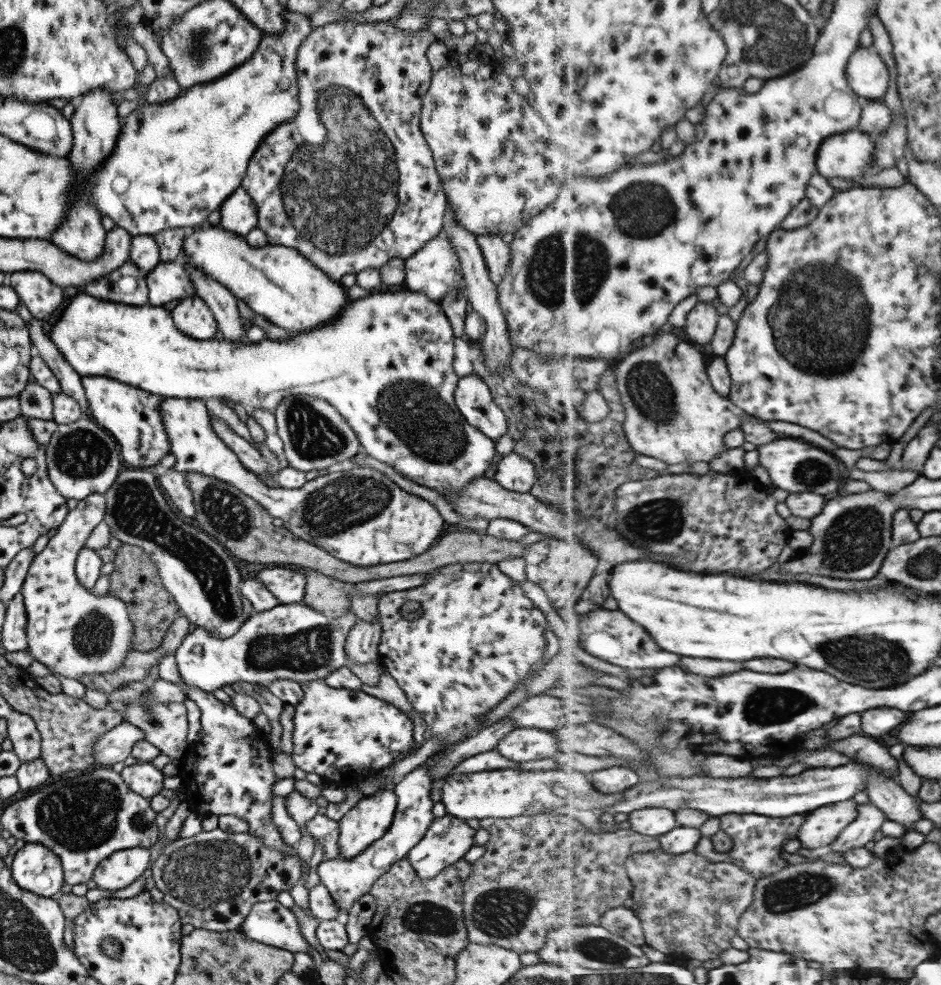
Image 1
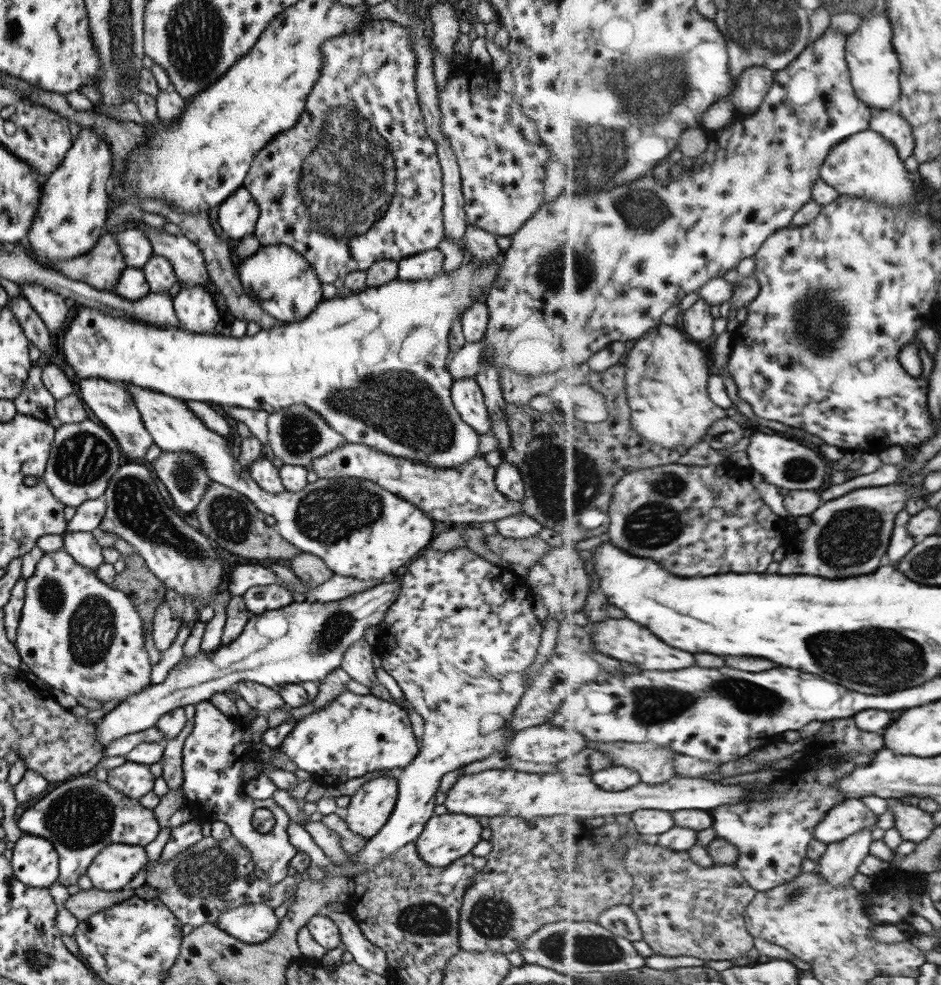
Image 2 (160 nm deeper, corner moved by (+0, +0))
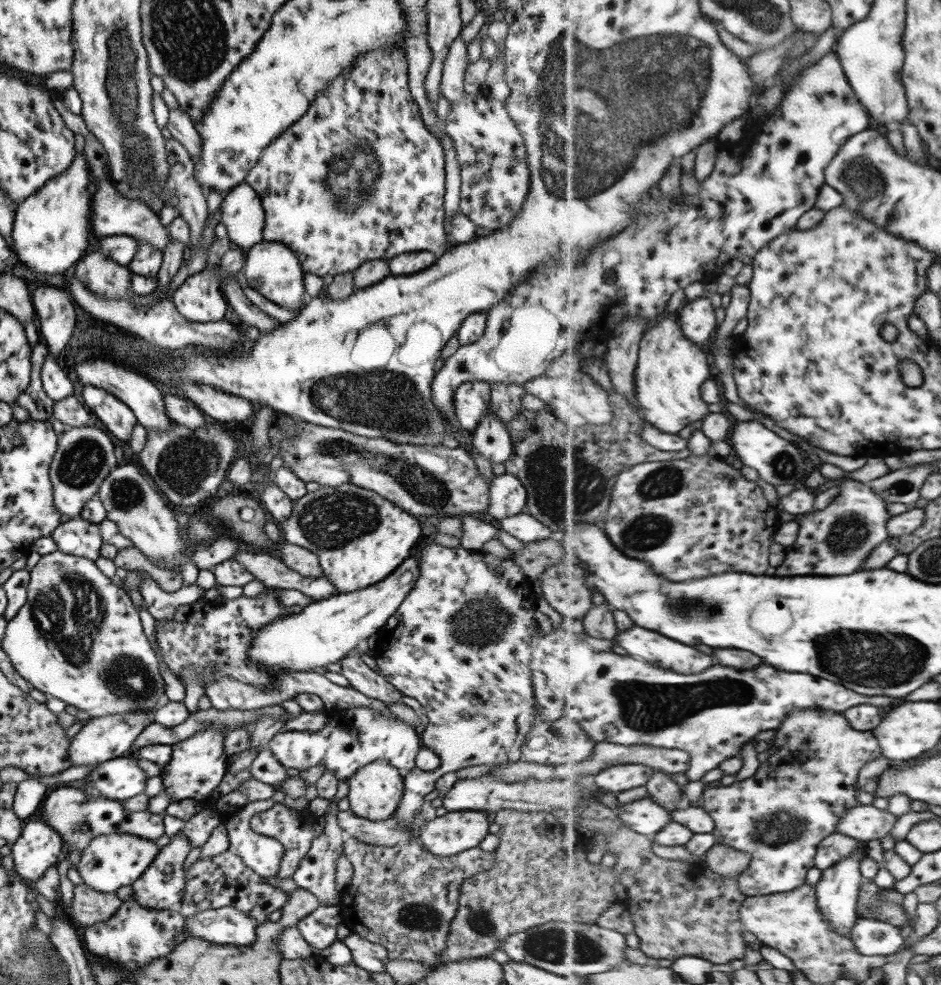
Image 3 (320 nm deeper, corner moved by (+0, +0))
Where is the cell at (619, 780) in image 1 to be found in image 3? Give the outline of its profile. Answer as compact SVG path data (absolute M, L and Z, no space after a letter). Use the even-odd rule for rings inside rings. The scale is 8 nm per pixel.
M619 764L602 770L595 780L590 781L595 787L617 794L631 788L645 787L655 773L656 770L646 764Z

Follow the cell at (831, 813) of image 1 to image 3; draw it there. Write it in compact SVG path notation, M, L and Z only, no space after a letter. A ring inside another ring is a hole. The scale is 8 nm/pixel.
M873 805L854 806L837 827L837 833L852 836L862 843L885 838L893 832L898 816Z

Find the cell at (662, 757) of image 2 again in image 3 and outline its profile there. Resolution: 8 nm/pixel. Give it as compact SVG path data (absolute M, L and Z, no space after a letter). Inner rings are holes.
M656 771L645 786L647 795L671 813L682 806L680 804L683 795L682 787L671 778L669 773L663 771Z

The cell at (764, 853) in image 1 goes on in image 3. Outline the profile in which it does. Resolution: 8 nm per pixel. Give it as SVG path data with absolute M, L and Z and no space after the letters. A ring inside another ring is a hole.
M799 710L775 730L774 753L761 763L758 770L746 778L740 775L730 785L708 787L704 791L703 807L716 822L712 832L719 844L731 846L751 854L752 862L738 876L740 889L748 897L785 893L799 888L807 880L807 872L815 867L819 844L836 832L848 810L859 806L859 772L871 760L882 755L882 748L874 732L851 728L847 718L839 712Z

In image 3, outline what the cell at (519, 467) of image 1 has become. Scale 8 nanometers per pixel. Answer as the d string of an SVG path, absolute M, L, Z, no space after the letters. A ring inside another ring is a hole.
M507 473L494 476L488 484L486 515L494 522L524 511L526 492L523 485Z

